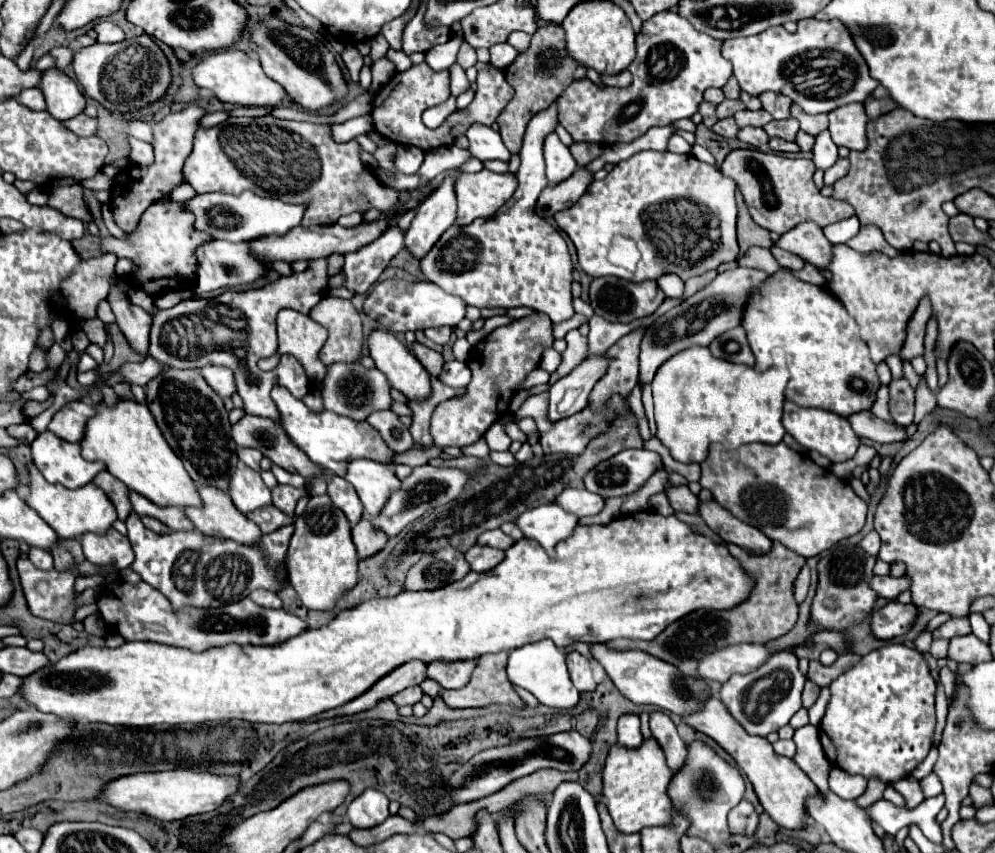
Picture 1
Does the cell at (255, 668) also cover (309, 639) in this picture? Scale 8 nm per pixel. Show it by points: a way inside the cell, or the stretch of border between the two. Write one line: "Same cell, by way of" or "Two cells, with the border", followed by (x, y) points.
Same cell, by way of (301, 641)

